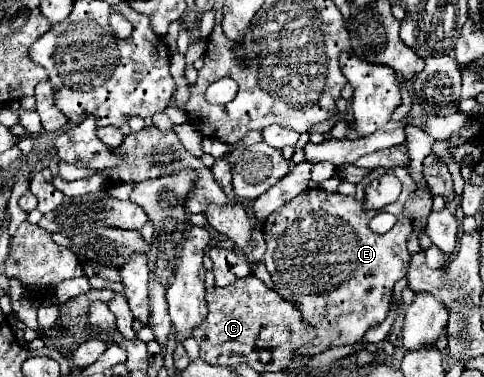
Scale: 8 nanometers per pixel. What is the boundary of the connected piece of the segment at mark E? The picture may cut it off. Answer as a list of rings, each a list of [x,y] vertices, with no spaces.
[[[404,166],[378,168],[370,172],[368,182],[382,174],[394,174],[402,182],[400,198],[384,208],[384,212],[398,218],[394,228],[386,234],[374,234],[368,228],[376,210],[364,210],[364,184],[358,184],[360,192],[356,196],[332,194],[320,188],[306,190],[264,220],[264,264],[272,276],[274,290],[298,304],[296,308],[302,312],[304,322],[316,330],[316,338],[308,346],[300,346],[296,354],[314,356],[334,346],[356,344],[368,328],[380,324],[388,314],[392,286],[410,266],[406,236],[412,224],[402,210],[406,200],[416,192],[416,182]]]

